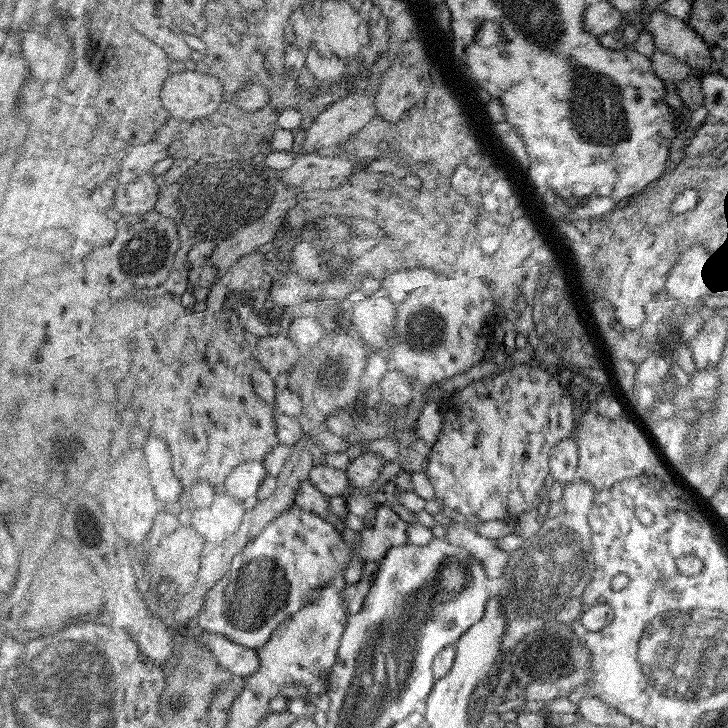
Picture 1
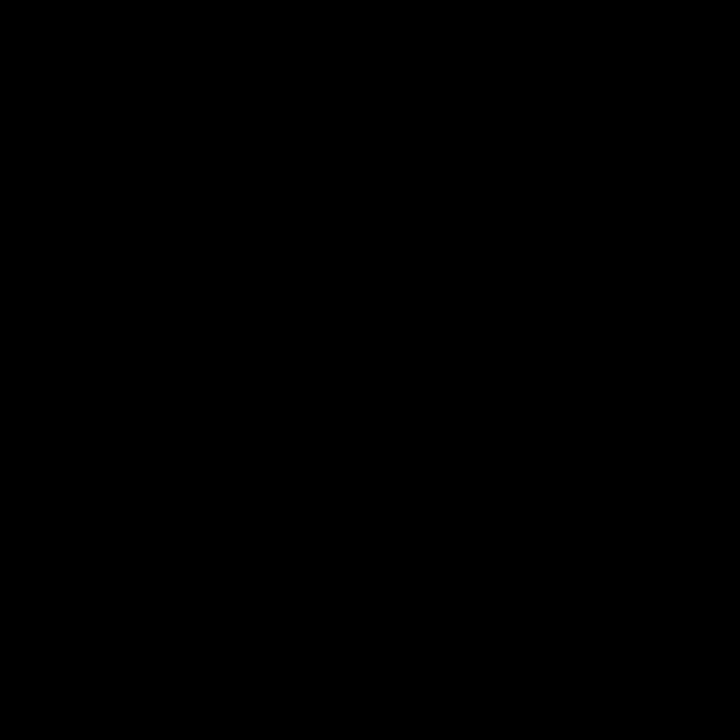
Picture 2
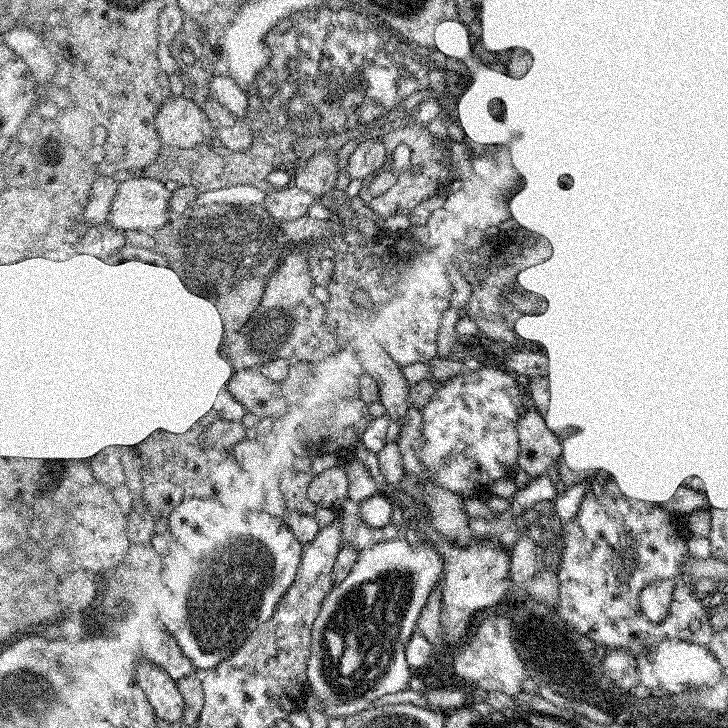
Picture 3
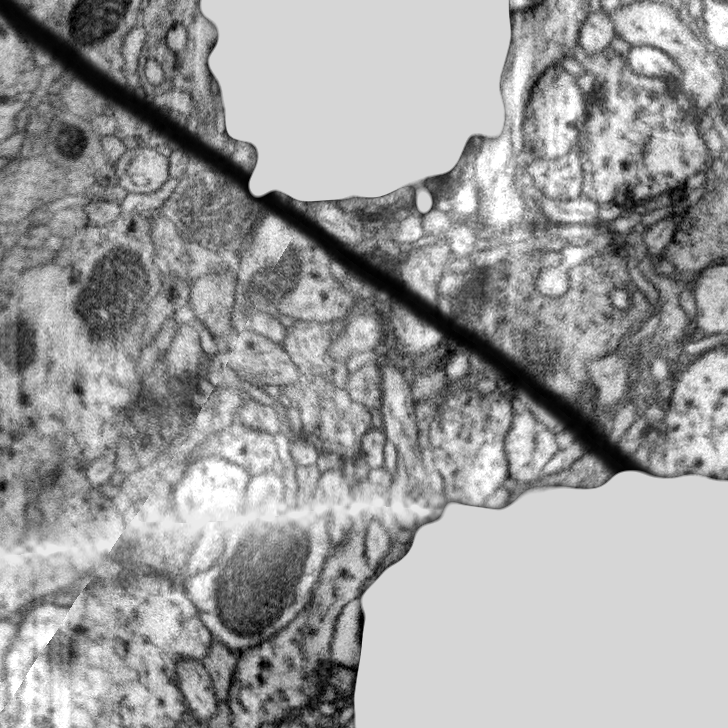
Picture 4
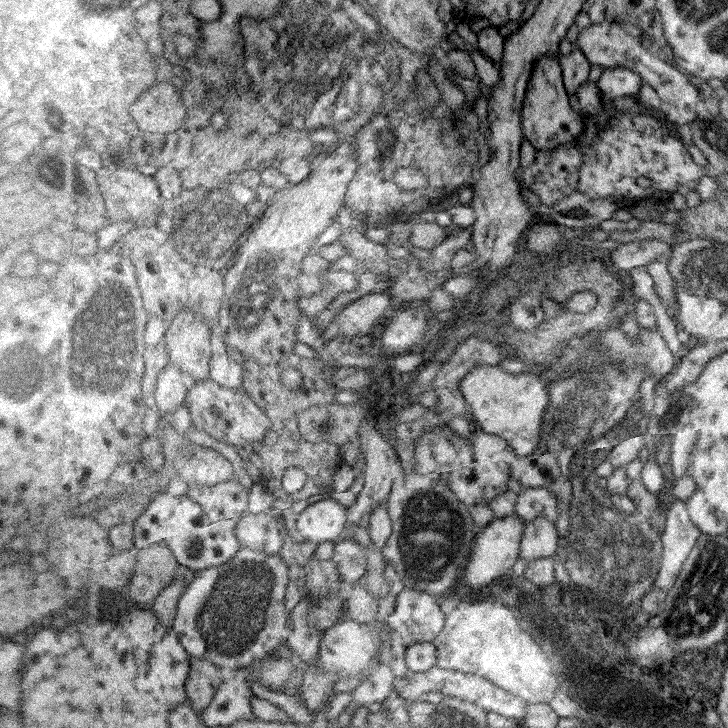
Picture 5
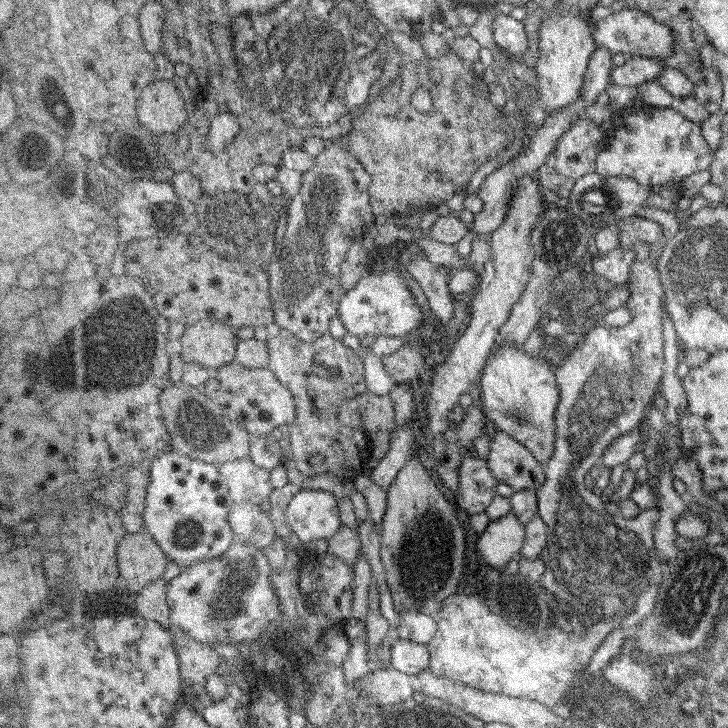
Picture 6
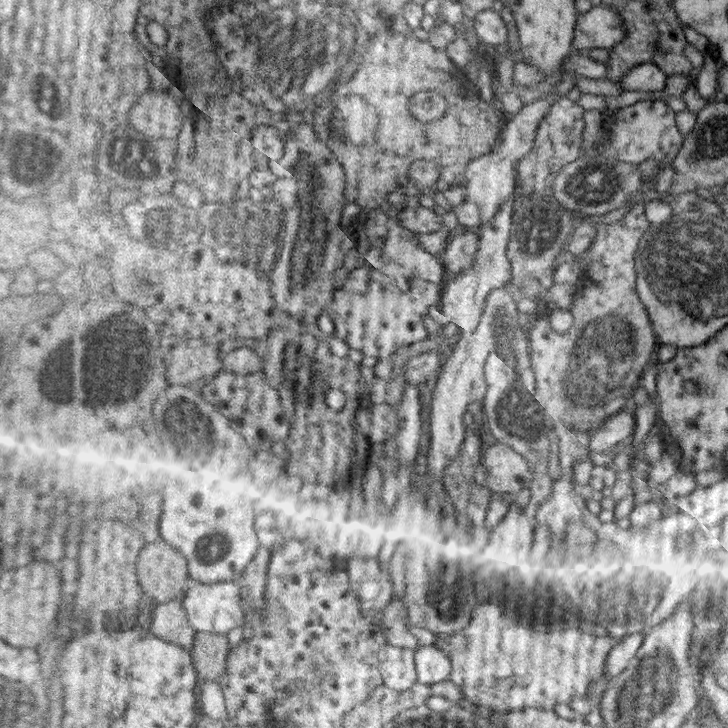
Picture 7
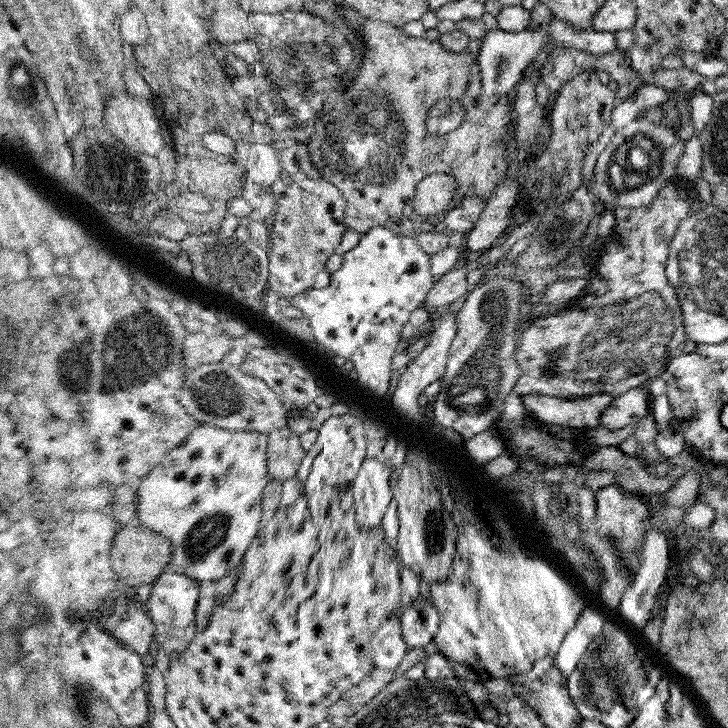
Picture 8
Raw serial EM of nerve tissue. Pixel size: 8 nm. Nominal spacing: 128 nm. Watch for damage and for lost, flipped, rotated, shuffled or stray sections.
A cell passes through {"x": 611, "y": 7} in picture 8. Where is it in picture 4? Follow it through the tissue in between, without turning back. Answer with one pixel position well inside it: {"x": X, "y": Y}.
{"x": 642, "y": 23}

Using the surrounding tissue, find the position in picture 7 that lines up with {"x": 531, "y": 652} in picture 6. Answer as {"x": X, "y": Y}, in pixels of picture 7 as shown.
{"x": 552, "y": 662}

